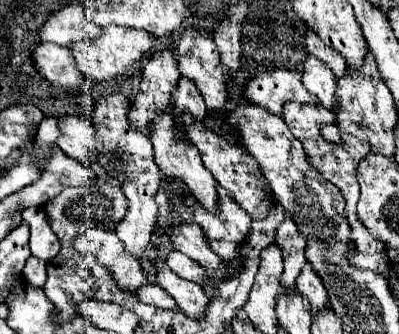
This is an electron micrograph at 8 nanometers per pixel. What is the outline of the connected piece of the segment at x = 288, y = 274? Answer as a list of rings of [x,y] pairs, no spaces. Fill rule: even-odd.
[[[287,217],[277,227],[275,243],[281,247],[285,263],[281,283],[285,287],[295,287],[295,279],[299,277],[301,267],[307,263],[307,259],[305,259],[305,237],[301,235],[301,231],[297,231],[297,223],[293,223],[291,217]]]

